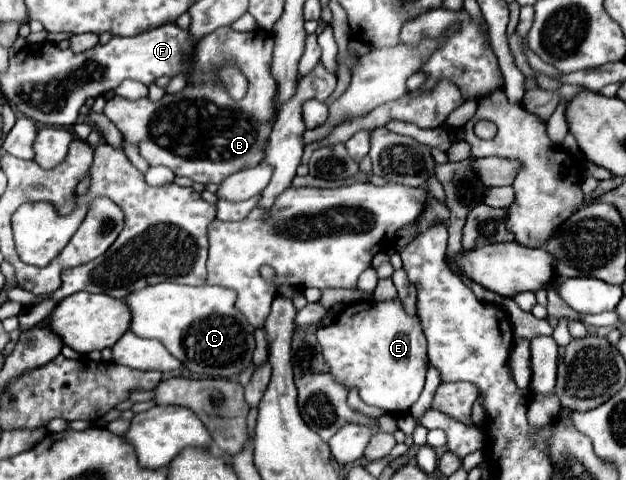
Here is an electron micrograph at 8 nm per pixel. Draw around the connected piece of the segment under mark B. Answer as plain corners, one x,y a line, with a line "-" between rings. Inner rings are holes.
229,26
219,28
217,32
211,32
209,36
203,36
197,42
197,66
191,74
191,84
187,84
177,94
165,94
159,102
151,102
149,98
141,98
137,102
127,100
123,96
115,96
107,100
103,114
121,130
127,142
139,146
141,156
151,164
163,164
169,166
175,174
187,176
193,182
201,184
221,184
227,176
243,170
253,168
261,162
261,152
265,150
265,140
269,138
269,128
273,126
273,92
277,92
277,82
273,80
269,72
273,56
273,38
265,30
255,32
237,32
-
223,62
237,64
241,72
245,72
249,80
249,90
243,100
231,100
227,92
217,84
217,68

